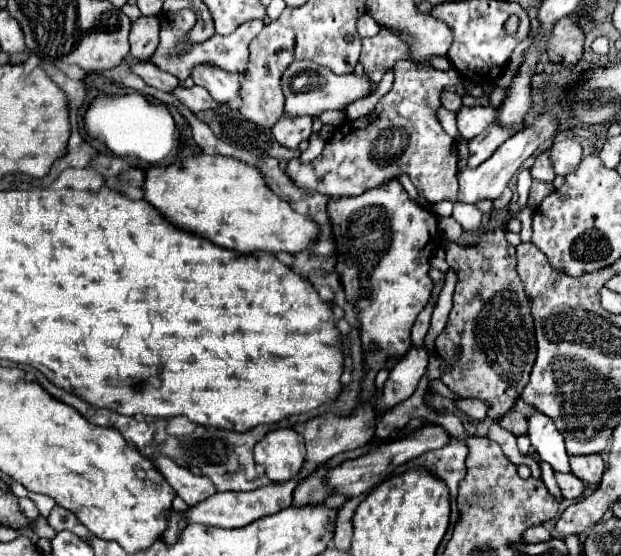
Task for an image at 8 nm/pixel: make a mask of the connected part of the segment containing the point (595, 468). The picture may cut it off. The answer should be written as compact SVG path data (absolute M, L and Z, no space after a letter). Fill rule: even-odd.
M572 456L570 458L570 466L572 466L572 474L578 476L582 482L586 484L594 484L598 486L604 474L604 462L602 456Z

